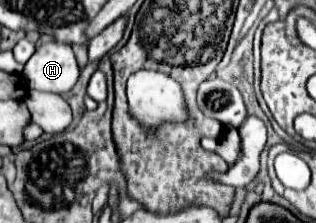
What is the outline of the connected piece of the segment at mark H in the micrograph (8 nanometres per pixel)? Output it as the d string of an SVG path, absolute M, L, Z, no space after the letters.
M45 43L25 63L23 77L31 89L65 95L79 79L79 65L69 45Z

